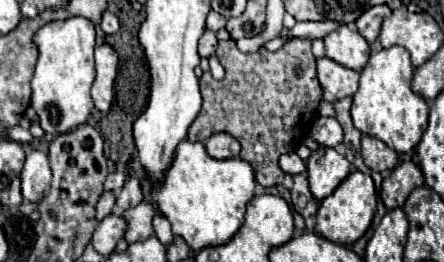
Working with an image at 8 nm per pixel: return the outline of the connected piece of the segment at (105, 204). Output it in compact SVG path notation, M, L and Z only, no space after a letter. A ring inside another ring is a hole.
M105 191L97 203L97 221L103 221L115 209L115 195L113 191Z

